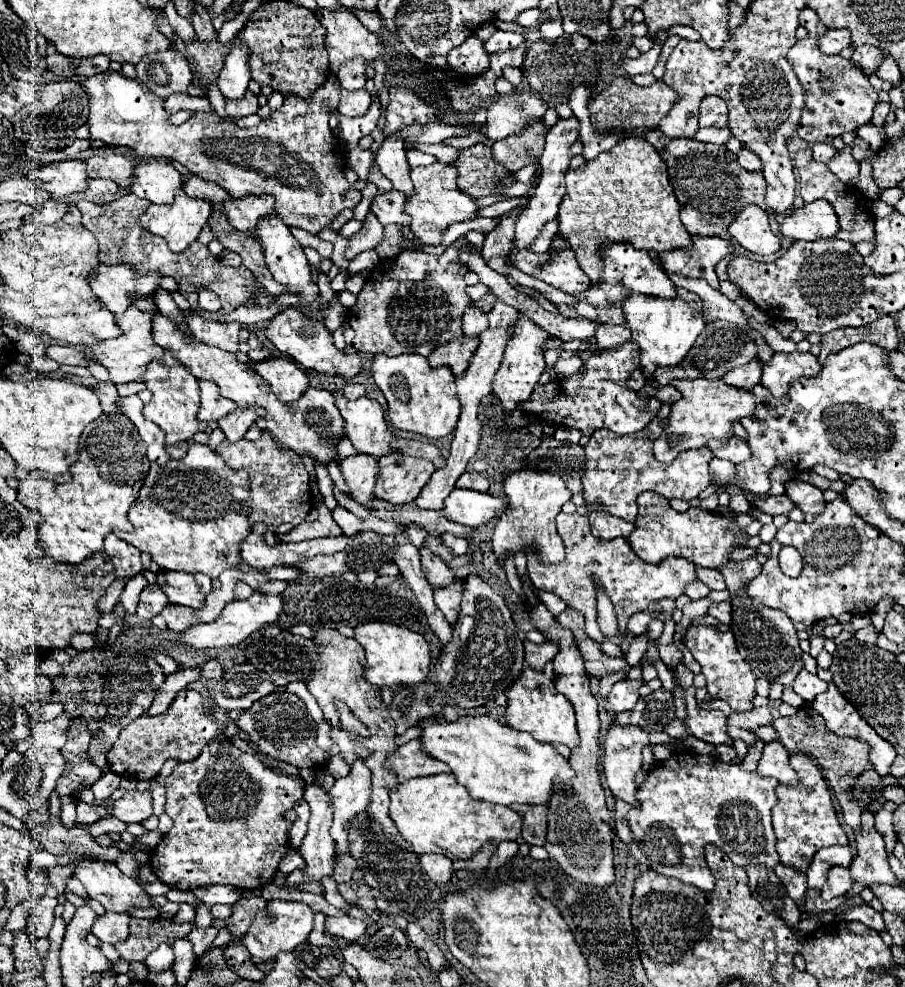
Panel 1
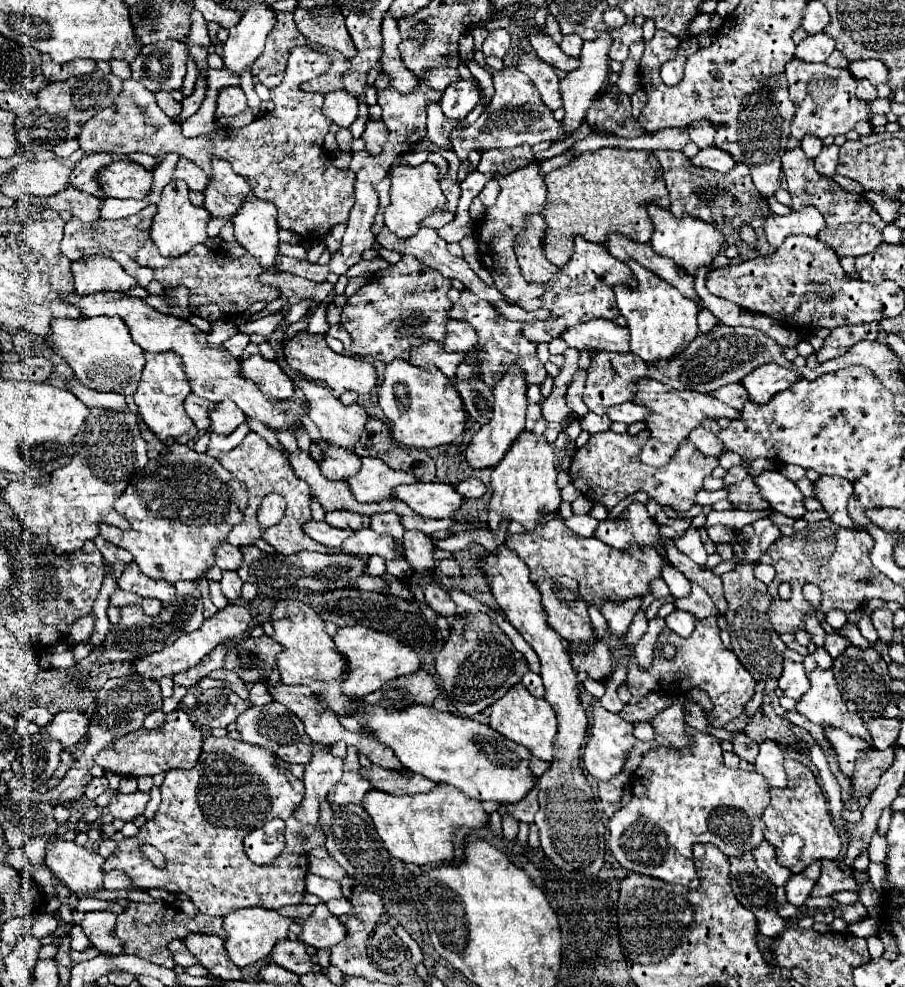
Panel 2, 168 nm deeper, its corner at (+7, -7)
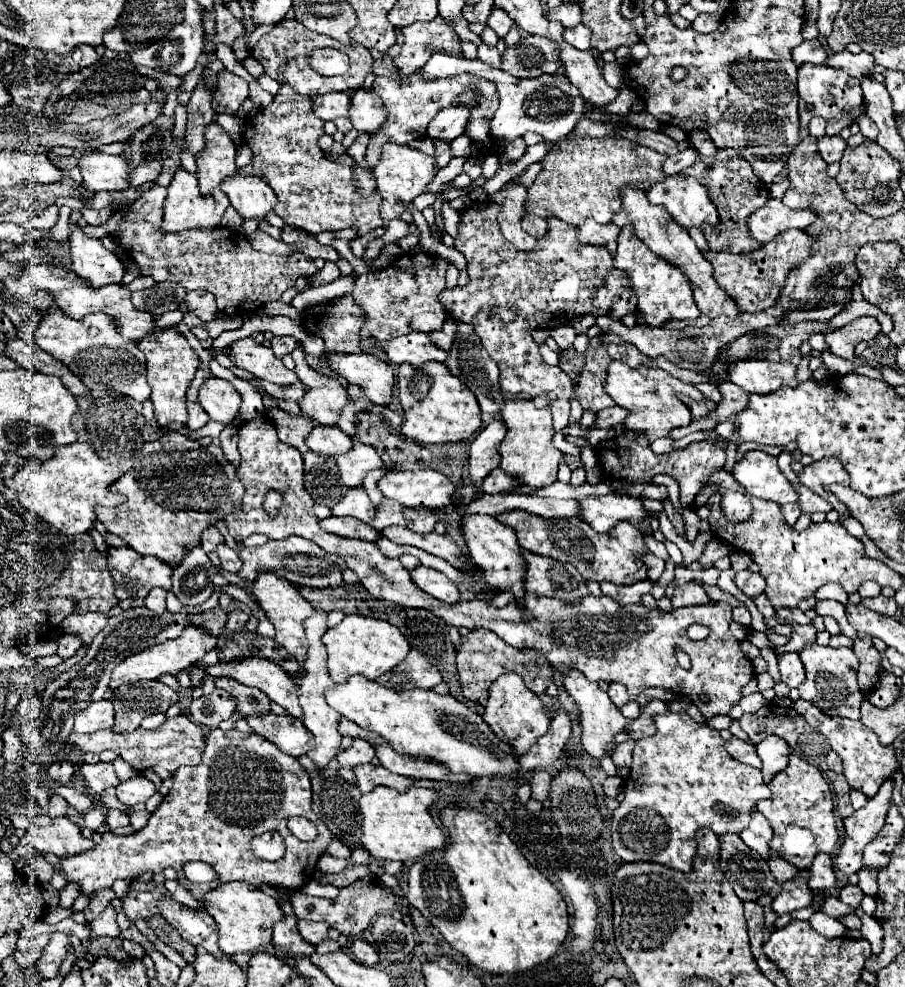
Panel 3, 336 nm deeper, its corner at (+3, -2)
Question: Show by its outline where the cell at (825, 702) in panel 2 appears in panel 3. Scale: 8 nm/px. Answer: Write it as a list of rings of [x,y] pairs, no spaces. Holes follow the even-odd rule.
[[[818,646],[804,648],[800,652],[802,664],[806,668],[806,682],[800,684],[800,698],[812,702],[828,716],[840,716],[850,720],[860,720],[860,704],[864,696],[856,684],[856,670],[858,658],[852,654],[852,648],[832,648],[832,646]]]

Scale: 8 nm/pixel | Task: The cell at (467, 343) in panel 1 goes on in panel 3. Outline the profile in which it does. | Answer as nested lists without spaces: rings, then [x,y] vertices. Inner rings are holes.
[[[410,332],[402,338],[394,338],[390,342],[384,342],[382,348],[386,350],[388,358],[394,364],[410,362],[412,366],[422,366],[428,360],[446,362],[446,358],[448,358],[448,352],[430,344],[428,334],[418,334],[418,332]]]

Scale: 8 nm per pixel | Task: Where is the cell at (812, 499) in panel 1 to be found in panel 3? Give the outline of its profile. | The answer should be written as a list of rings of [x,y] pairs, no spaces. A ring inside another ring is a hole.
[[[748,452],[744,460],[734,464],[734,478],[756,498],[772,500],[780,506],[798,502],[794,486],[780,472],[776,458],[766,452]]]

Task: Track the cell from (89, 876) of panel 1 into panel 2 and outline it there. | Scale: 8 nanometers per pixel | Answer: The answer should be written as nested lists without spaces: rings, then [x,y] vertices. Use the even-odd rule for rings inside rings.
[[[56,839],[54,843],[46,845],[44,863],[52,869],[52,873],[62,879],[74,893],[76,891],[96,891],[102,883],[102,863],[94,849],[80,847],[74,841]]]

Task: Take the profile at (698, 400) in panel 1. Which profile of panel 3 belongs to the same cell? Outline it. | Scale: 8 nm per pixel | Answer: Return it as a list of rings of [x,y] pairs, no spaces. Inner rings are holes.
[[[612,362],[606,378],[606,392],[614,398],[618,406],[630,412],[628,418],[624,420],[626,428],[644,432],[650,442],[668,436],[670,430],[674,428],[688,426],[692,420],[690,408],[680,400],[680,394],[676,392],[674,386],[678,386],[678,380],[660,368],[646,368],[646,366],[628,368],[624,362]]]

